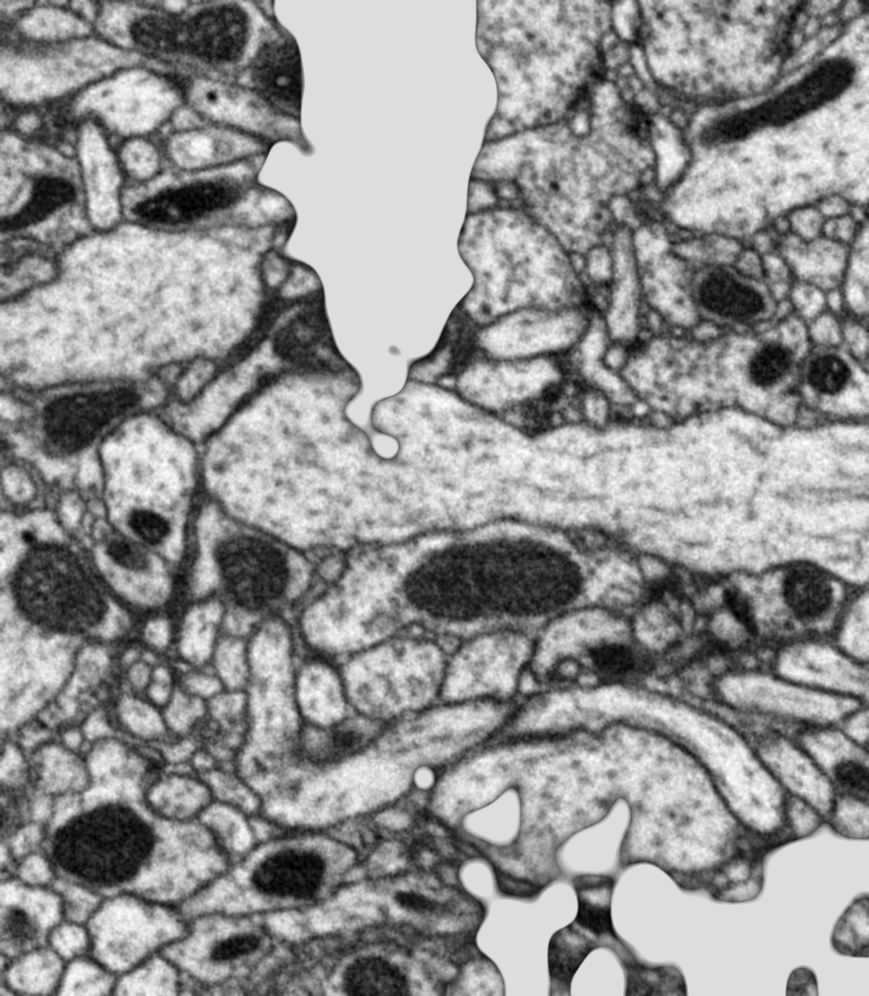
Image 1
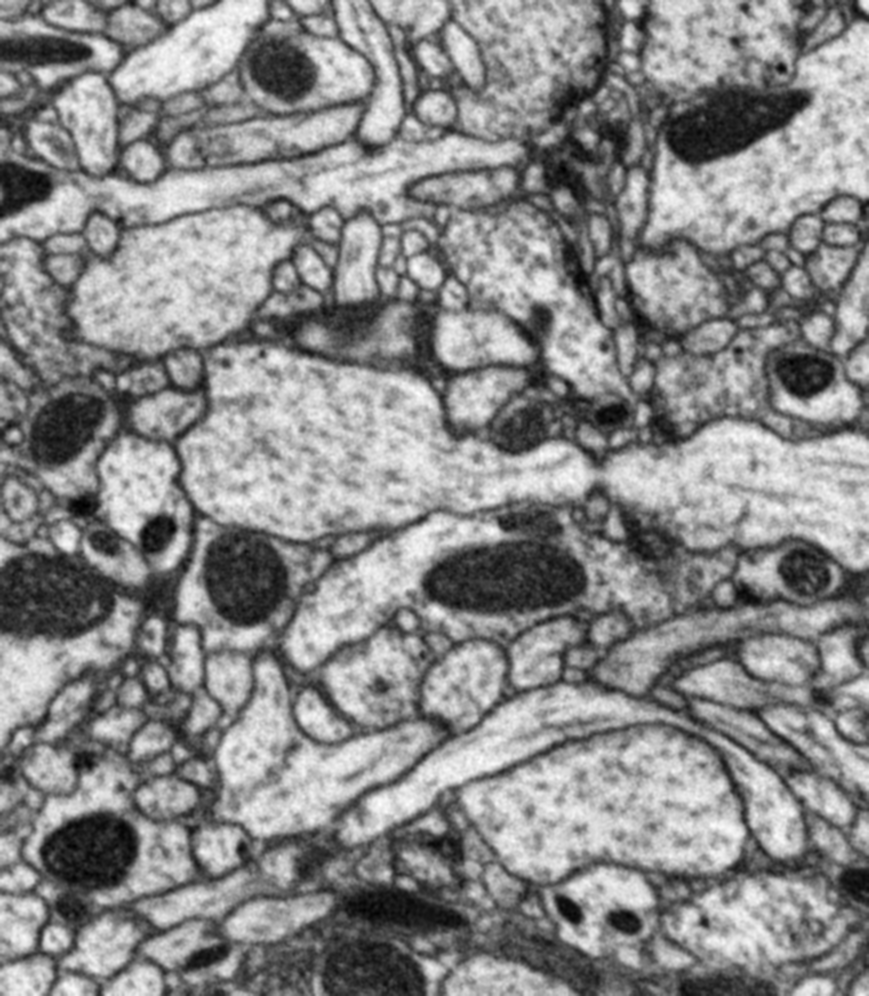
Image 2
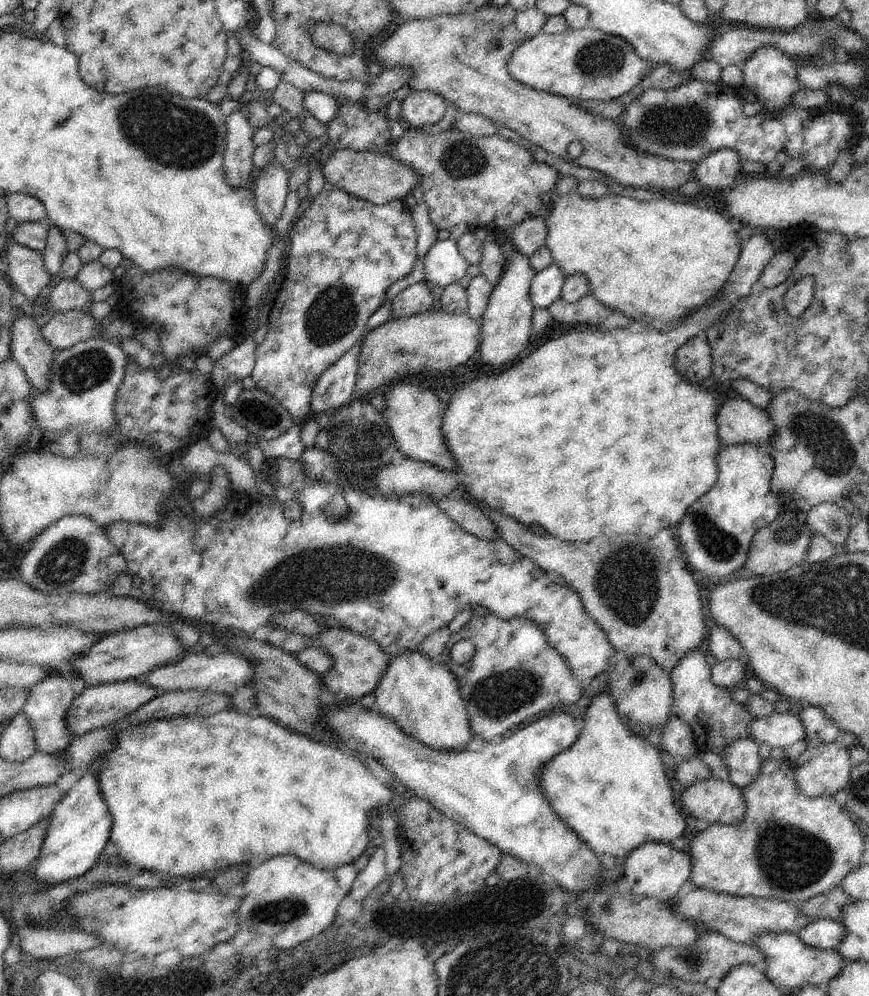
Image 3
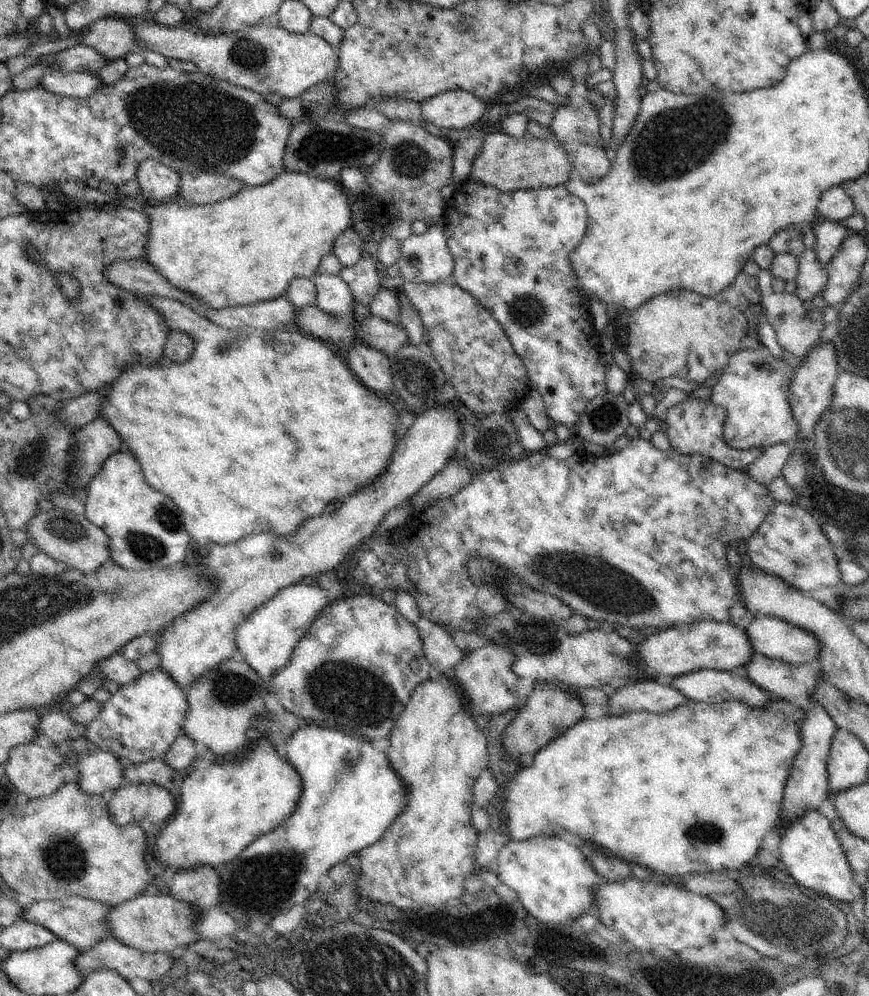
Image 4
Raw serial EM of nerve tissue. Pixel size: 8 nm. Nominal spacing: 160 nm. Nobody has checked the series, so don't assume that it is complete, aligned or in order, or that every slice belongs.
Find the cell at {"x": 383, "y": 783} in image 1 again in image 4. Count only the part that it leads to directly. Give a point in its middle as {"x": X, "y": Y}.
{"x": 225, "y": 807}

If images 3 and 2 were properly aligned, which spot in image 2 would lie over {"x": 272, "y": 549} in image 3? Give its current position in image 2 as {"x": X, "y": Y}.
{"x": 596, "y": 549}

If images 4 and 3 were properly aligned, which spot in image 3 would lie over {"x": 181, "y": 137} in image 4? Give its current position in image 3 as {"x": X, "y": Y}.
{"x": 687, "y": 137}

